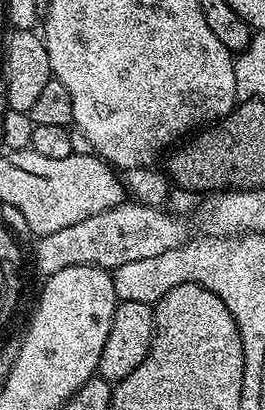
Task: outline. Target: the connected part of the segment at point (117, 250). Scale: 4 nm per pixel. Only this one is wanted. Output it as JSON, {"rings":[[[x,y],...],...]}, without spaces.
{"rings":[[[127,201],[109,210],[94,214],[93,217],[79,221],[76,225],[59,229],[55,233],[42,235],[36,240],[35,263],[42,276],[49,276],[68,268],[69,265],[93,264],[96,267],[114,271],[121,265],[141,261],[142,258],[157,257],[160,253],[169,253],[169,249],[177,249],[181,244],[188,242],[187,223],[170,215],[163,207],[151,207],[135,201]]]}

